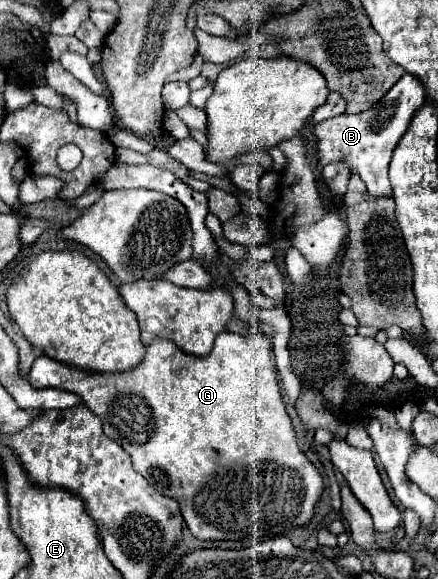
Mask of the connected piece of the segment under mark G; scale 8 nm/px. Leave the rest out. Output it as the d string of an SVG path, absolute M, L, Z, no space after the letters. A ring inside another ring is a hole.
M222 331L216 335L214 341L214 349L210 351L210 355L206 357L198 357L198 355L190 355L184 353L182 349L178 349L172 341L168 339L154 339L148 347L146 347L146 355L144 359L128 369L128 371L118 371L118 373L94 373L94 371L82 371L82 369L74 369L66 363L58 363L56 359L50 359L46 355L38 357L34 361L34 367L28 373L28 379L32 383L32 387L58 387L64 391L72 391L76 395L82 397L84 405L90 407L92 413L96 413L104 425L106 425L106 435L110 439L114 439L116 443L120 443L124 447L124 451L132 457L132 465L138 473L142 473L146 477L148 483L152 483L152 487L156 485L156 491L160 491L162 495L168 495L172 499L176 499L180 503L180 511L182 517L190 529L190 533L196 539L202 541L218 541L218 539L234 539L234 541L254 541L254 539L270 539L276 537L280 531L288 529L288 527L296 527L296 525L306 525L312 515L314 515L314 507L322 495L324 483L322 477L318 473L318 469L308 461L308 457L302 453L302 449L298 447L294 429L292 429L292 421L286 413L282 395L280 395L280 387L278 387L278 379L276 379L276 369L272 363L272 349L270 349L270 337L264 333L254 333L254 335L238 335L238 333L230 333L230 331Z

